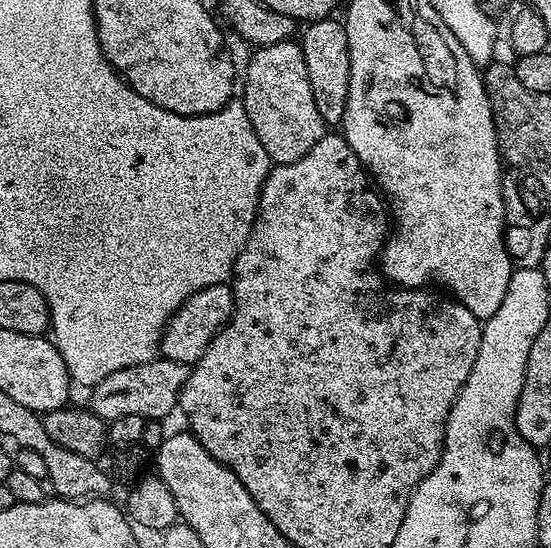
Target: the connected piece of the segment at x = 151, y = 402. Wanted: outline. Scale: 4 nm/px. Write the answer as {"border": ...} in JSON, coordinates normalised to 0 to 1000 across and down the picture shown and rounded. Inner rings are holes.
{"border":[[[281,651],[276,659],[218,673],[189,695],[181,695],[162,715],[162,748],[183,765],[201,766],[211,761],[254,761],[267,768],[299,766],[309,748],[323,743],[323,726],[345,686],[347,664],[321,662],[310,655]]]}

